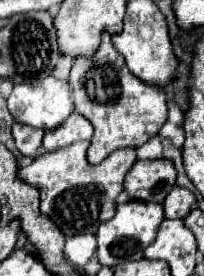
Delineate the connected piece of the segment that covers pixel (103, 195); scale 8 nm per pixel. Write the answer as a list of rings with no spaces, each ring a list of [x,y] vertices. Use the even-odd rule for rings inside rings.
[[[74,142],[70,148],[60,148],[54,152],[44,152],[30,164],[18,168],[18,178],[32,184],[40,192],[42,214],[50,216],[52,222],[66,234],[94,234],[96,224],[110,220],[116,208],[116,196],[124,188],[124,176],[136,162],[136,150],[124,148],[112,152],[102,164],[92,166],[86,160],[88,142]]]

